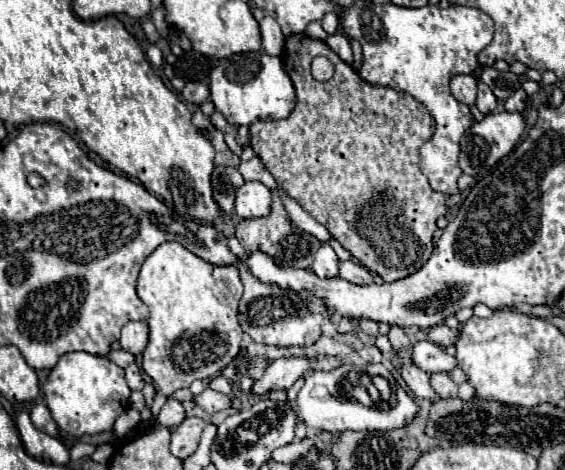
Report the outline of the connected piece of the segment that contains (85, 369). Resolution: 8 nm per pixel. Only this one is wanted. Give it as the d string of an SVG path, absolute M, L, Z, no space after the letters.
M84 351L66 353L64 357L60 357L56 367L50 371L46 383L42 385L42 391L52 419L56 421L60 431L72 437L110 431L116 417L126 411L130 397L124 369L108 357L90 355Z

